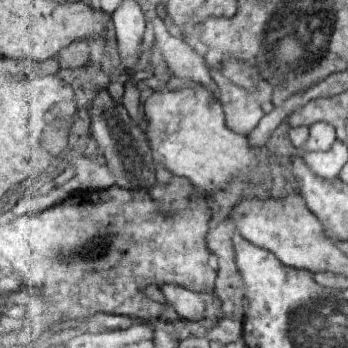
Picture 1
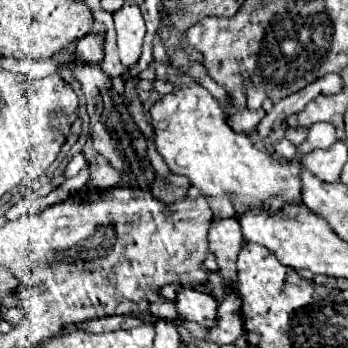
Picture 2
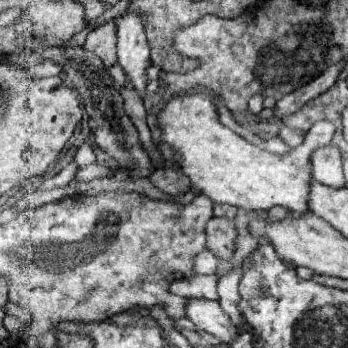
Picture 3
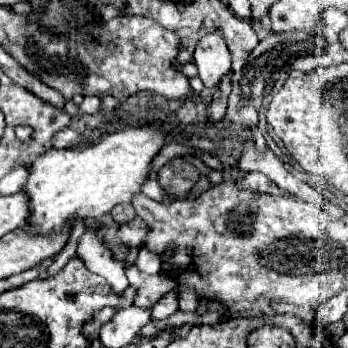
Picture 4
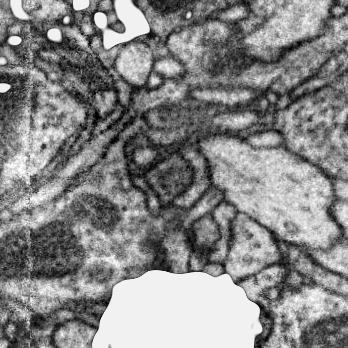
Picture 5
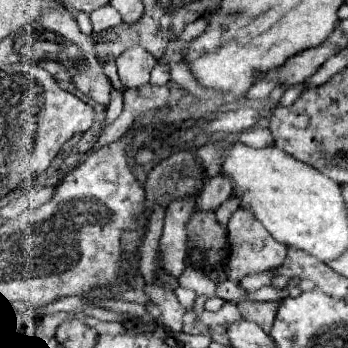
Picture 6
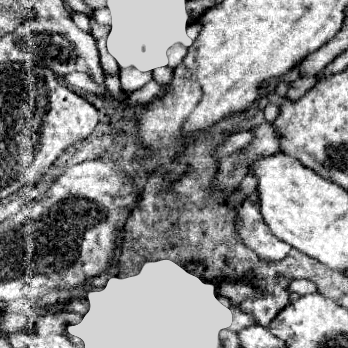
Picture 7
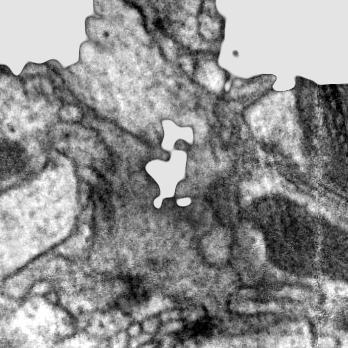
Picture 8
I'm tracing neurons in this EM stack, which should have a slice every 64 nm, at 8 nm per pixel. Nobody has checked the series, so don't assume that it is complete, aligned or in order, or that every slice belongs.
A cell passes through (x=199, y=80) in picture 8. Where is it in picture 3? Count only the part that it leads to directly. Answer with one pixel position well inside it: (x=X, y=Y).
(x=134, y=51)

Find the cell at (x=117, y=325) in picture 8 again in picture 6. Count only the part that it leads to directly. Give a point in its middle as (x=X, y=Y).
(x=226, y=317)

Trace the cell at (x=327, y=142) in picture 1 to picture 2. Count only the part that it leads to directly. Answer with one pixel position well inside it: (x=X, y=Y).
(x=189, y=126)

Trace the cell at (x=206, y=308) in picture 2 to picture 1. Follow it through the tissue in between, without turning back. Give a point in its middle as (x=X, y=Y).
(x=192, y=307)

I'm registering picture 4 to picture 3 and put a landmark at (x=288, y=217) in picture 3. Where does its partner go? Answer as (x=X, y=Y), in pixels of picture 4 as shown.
(x=59, y=217)

